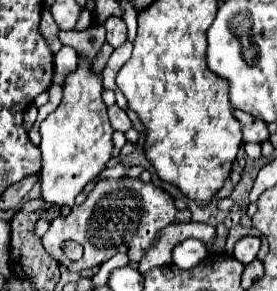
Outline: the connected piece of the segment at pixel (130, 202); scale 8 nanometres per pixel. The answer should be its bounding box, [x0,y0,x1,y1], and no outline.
[42,177,190,271]

